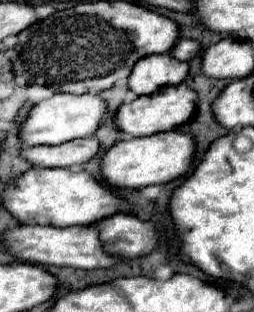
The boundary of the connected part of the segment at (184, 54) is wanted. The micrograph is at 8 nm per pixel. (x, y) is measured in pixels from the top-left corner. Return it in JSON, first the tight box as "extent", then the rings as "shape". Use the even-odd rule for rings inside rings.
{"extent":[170,39,202,61],"shape":[[[180,39],[170,53],[174,53],[174,57],[180,59],[180,61],[190,61],[200,53],[200,47],[202,45],[194,39]]]}

